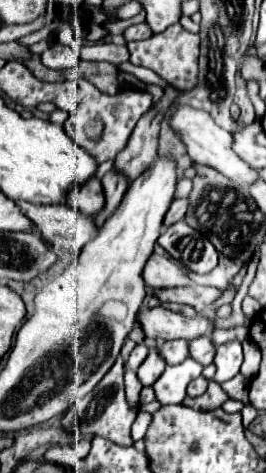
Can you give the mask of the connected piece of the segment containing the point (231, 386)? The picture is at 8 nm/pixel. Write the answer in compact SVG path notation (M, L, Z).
M241 372L237 376L233 376L231 380L223 382L221 388L229 394L229 398L235 398L235 400L249 404L249 400L247 400L247 378Z

